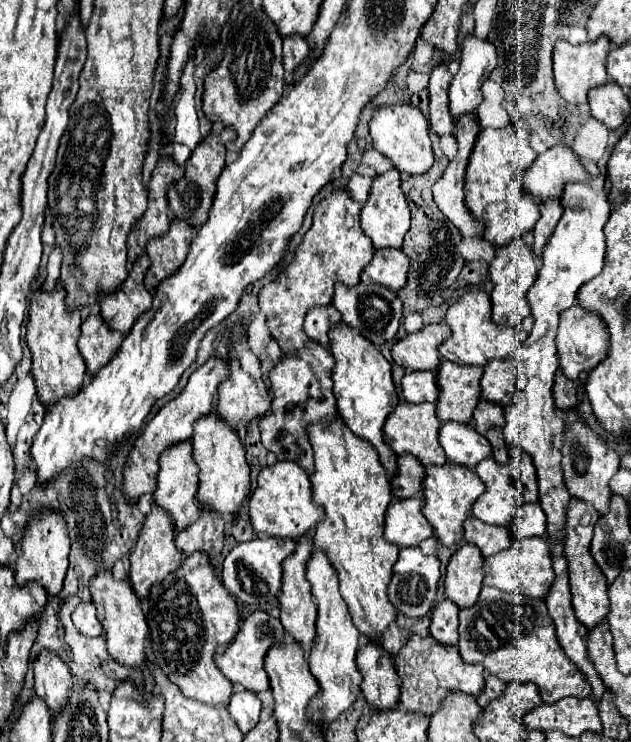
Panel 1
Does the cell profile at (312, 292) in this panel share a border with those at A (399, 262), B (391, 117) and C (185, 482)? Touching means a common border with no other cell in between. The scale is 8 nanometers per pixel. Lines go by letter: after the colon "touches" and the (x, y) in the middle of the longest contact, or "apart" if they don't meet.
A: touches (368, 263)
B: apart
C: apart

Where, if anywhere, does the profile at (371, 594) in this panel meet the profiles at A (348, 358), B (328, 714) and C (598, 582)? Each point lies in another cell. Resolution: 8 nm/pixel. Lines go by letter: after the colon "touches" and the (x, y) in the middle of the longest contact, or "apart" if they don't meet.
A: touches (366, 441)
B: touches (340, 590)
C: apart

